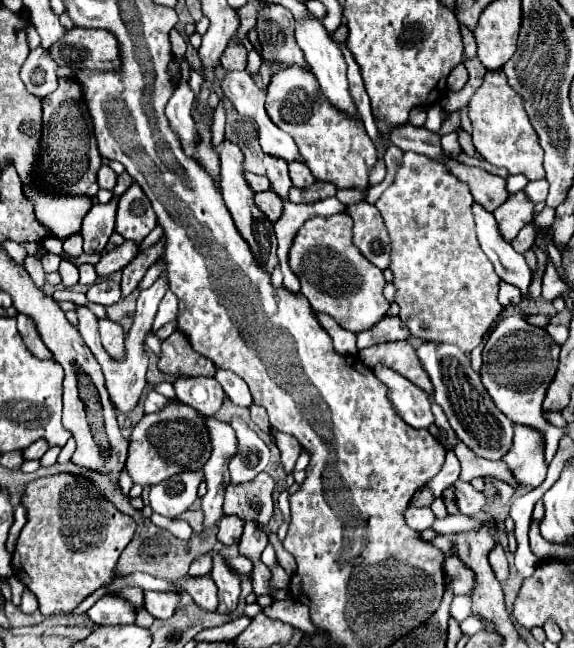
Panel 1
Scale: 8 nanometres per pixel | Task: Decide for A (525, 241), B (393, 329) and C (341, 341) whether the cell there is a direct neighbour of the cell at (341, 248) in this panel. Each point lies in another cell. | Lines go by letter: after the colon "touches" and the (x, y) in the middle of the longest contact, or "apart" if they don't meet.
A: apart
B: touches (374, 325)
C: touches (337, 322)

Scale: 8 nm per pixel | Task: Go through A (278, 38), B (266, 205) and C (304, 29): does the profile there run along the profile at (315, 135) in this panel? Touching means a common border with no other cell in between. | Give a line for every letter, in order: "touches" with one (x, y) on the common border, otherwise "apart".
A: touches (294, 64)
B: apart
C: touches (326, 97)

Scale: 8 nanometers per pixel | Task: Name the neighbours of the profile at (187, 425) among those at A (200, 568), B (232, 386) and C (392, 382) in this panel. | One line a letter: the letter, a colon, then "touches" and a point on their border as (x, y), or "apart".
A: apart
B: apart
C: apart

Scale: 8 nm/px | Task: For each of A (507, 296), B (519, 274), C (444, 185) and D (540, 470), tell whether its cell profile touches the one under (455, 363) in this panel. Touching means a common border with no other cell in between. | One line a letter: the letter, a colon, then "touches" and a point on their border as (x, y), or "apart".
A: apart
B: apart
C: touches (450, 344)
D: touches (511, 442)

